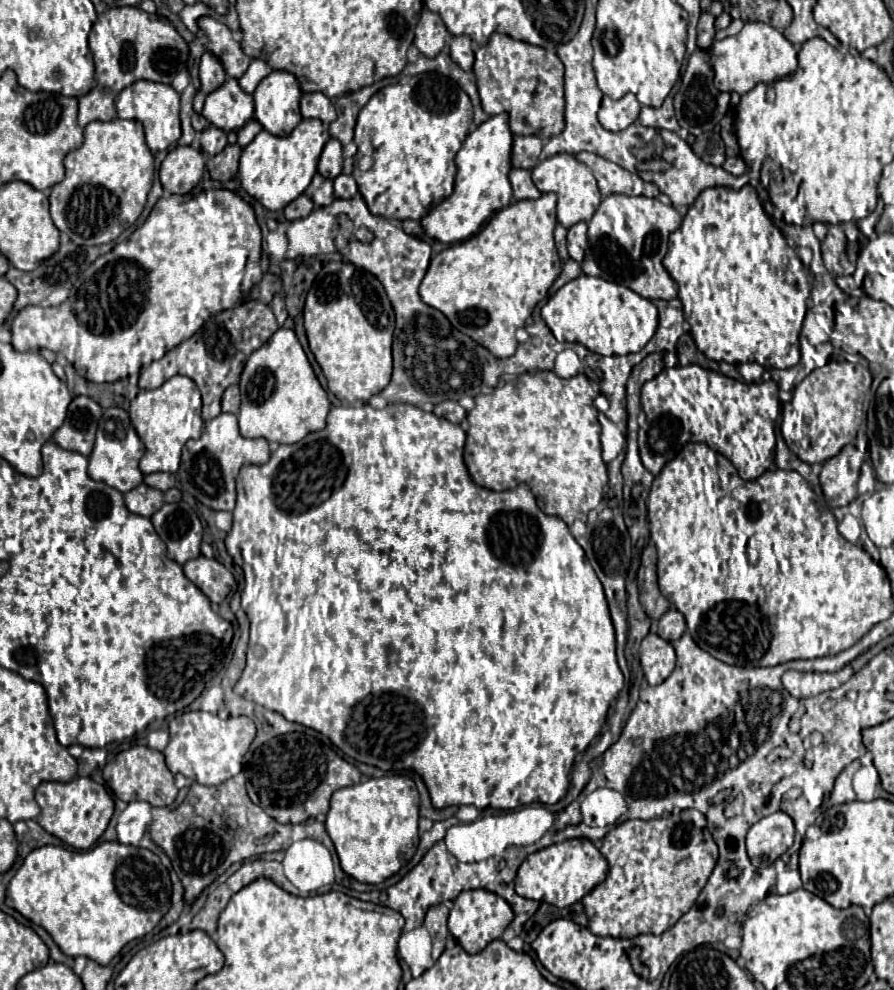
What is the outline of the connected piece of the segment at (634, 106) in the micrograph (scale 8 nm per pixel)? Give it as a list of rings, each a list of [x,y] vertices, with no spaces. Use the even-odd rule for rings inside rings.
[[[625,94],[619,100],[611,100],[609,96],[603,96],[601,110],[599,110],[599,122],[607,130],[623,130],[631,122],[637,120],[641,110],[641,104],[637,102],[635,94]]]

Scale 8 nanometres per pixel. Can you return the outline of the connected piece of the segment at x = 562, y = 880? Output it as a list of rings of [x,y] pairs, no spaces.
[[[573,838],[561,844],[551,844],[529,854],[519,866],[515,878],[515,892],[523,898],[531,898],[537,902],[549,902],[557,908],[571,906],[579,902],[585,894],[589,894],[597,884],[601,884],[607,876],[607,860],[587,838]]]

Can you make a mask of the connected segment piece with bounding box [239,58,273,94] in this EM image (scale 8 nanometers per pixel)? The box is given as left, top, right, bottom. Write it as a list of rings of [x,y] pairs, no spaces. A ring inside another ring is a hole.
[[[253,60],[251,62],[251,66],[249,66],[249,70],[243,74],[243,78],[239,80],[241,82],[241,88],[245,90],[245,92],[255,92],[255,88],[257,88],[257,84],[265,78],[265,76],[269,76],[271,74],[271,66],[265,62],[265,60]]]

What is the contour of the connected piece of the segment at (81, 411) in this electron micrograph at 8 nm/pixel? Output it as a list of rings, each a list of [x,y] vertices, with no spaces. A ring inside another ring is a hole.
[[[89,396],[73,398],[63,426],[53,434],[53,442],[65,450],[77,450],[83,456],[89,456],[93,450],[99,418],[101,406],[95,400]]]

